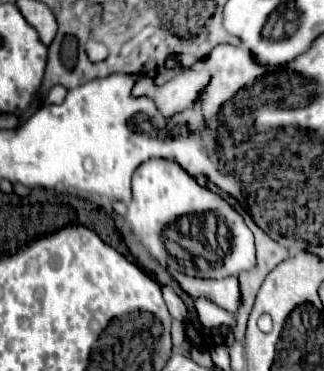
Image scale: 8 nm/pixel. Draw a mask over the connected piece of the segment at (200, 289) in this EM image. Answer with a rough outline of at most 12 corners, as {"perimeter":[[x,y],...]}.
{"perimeter":[[171,276],[191,298],[207,298],[229,312],[239,308],[239,282]]}

